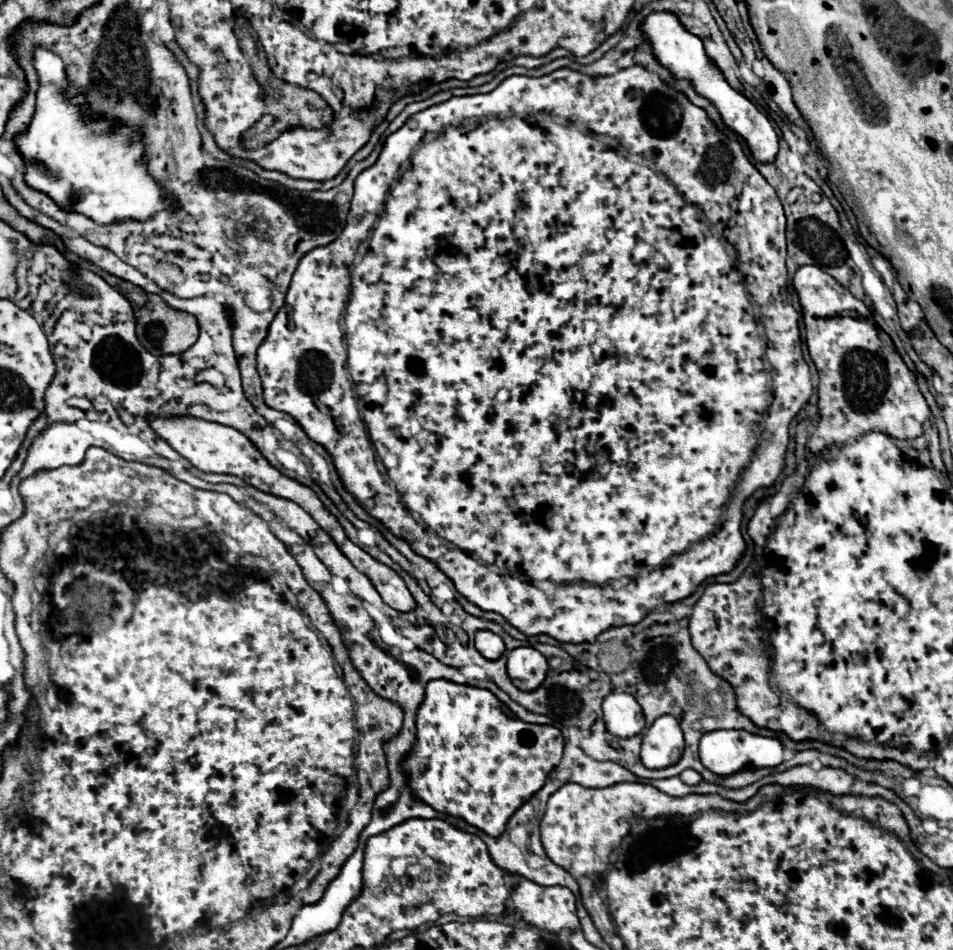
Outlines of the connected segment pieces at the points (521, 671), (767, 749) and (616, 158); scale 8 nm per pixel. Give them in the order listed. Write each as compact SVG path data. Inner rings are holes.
M518 647L508 655L508 677L522 691L532 691L540 687L546 673L546 657L534 647Z
M718 729L704 733L700 739L700 761L716 775L732 775L744 767L776 767L784 761L784 745L774 737L762 737L738 729Z
M632 65L632 67L626 67L626 69L620 69L620 71L618 71L618 73L614 73L614 75L610 75L610 77L588 77L588 75L584 75L584 73L580 73L580 71L572 71L572 69L556 69L556 71L552 71L552 73L548 73L548 75L542 75L542 77L526 77L526 75L512 75L512 77L508 77L508 79L504 79L504 81L502 81L502 83L500 83L500 85L498 85L498 87L496 87L496 89L494 89L494 91L490 91L490 93L484 93L484 95L466 95L466 97L452 97L452 99L448 99L448 101L444 101L444 103L438 103L438 105L432 105L432 107L428 107L428 109L424 109L424 111L420 111L420 113L414 113L414 115L412 115L412 117L410 117L410 119L408 119L408 121L406 121L406 123L404 123L404 125L402 125L402 127L400 127L400 129L398 129L398 131L394 131L394 133L392 133L392 135L388 135L388 137L386 137L386 141L384 141L384 147L382 147L382 153L380 153L380 157L378 157L378 161L376 161L376 163L374 163L374 165L372 165L372 167L368 167L368 169L364 169L364 171L362 171L362 173L360 173L360 175L358 175L358 177L356 177L356 183L354 183L354 199L352 199L352 203L350 203L350 213L348 213L348 223L346 223L346 227L344 227L344 231L342 231L342 233L340 233L340 235L338 235L338 239L336 239L336 241L332 241L332 243L328 243L328 245L326 245L326 247L314 247L314 249L312 249L312 251L308 251L308 253L306 253L306 255L304 255L304 257L302 257L302 259L300 259L300 263L298 263L298 267L296 267L296 271L294 271L294 275L292 275L292 283L290 283L290 289L288 289L288 293L286 293L286 301L284 301L284 305L282 305L282 309L280 309L280 311L278 311L278 313L276 313L276 317L274 317L274 321L272 321L272 323L270 323L270 327L268 327L268 335L266 335L266 339L264 339L264 341L262 341L262 345L260 345L260 347L258 347L258 357L256 357L256 361L258 361L258 373L260 373L260 379L262 379L262 397L264 397L264 401L266 401L266 405L268 405L268 407L272 407L272 409L276 409L276 411L284 411L284 413L288 413L288 415L292 415L292 417L294 417L294 419L296 419L296 423L298 423L298 425L300 425L300 427L302 427L302 429L304 429L304 431L306 431L306 435L308 435L308 437L310 437L310 439L312 439L312 441L316 441L316 443L320 443L320 445L322 445L322 447L324 447L324 449L326 449L326 451L328 451L328 453L330 453L330 457L332 457L332 461L334 461L334 467L336 467L336 471L338 471L338 475L340 475L340 479L342 479L342 483L344 483L344 487L346 487L346 489L348 489L348 493L350 493L350 495L352 495L352 497L354 497L354 499L356 499L356 501L358 501L358 503L360 503L360 505L362 505L362 507L364 507L364 511L366 511L366 513L368 513L368 515L372 515L372 517L376 517L376 519L378 519L378 521L382 521L382 523L384 523L384 527L386 527L386 529L390 529L390 531L392 531L392 533L394 533L394 535L396 535L396 537L400 537L400 539L404 539L404 541L406 541L406 543L408 543L408 545L410 545L410 547L412 547L412 549L414 549L414 551L416 551L416 553L418 553L418 555L422 555L422 557L426 557L426 559L428 559L428 561L432 561L432 563L434 563L434 565L436 565L436 567L438 567L438 569L440 569L440 571L442 571L442 573L444 573L444 575L446 575L446 577L450 577L450 579L452 579L452 583L454 583L454 585L456 585L456 589L458 589L458 593L462 593L462 595L464 595L464 597L466 597L466 599L468 599L468 601L470 601L470 603L474 603L474 605L478 605L478 607L480 607L480 609L482 609L482 611L494 611L494 613L500 613L500 615L502 615L502 617L504 617L504 619L506 619L506 621L508 621L508 623L510 623L510 625L514 625L514 627L516 627L516 629L518 629L518 631L522 631L522 633L524 633L524 635L538 635L538 633L546 633L546 635L550 635L550 637L554 637L554 639L556 639L556 641L560 641L560 643L592 643L592 641L596 641L596 637L598 637L598 635L600 635L600 633L602 633L602 631L606 631L606 629L610 629L610 627L614 627L614 625L636 625L636 623L640 623L640 621L642 621L642 619L644 619L644 617L646 617L646 615L648 615L648 613L650 613L650 611L654 611L654 609L658 609L658 607L664 607L664 605L668 605L668 603L674 603L674 601L680 601L680 600L682 600L682 599L684 599L684 598L686 598L686 597L688 597L688 596L690 596L690 595L692 595L692 593L694 593L694 591L696 591L696 587L698 587L698 585L700 585L700 583L702 583L702 581L704 581L704 579L708 579L708 577L716 577L716 575L720 575L720 573L730 573L730 571L732 571L732 569L734 569L734 567L736 567L736 563L738 563L738 561L740 561L740 555L742 555L742 553L744 553L744 547L746 547L746 543L744 543L744 537L742 537L742 533L740 533L740 523L742 523L742 505L744 505L744 501L746 501L746 499L748 499L748 497L750 497L750 495L752 495L752 493L754 493L754 491L756 491L756 489L760 489L760 487L770 487L770 485L774 485L774 481L776 481L776 479L778 479L778 475L780 475L780 473L782 473L782 469L784 469L784 455L786 455L786 447L788 447L788 439L790 439L790 437L788 437L788 427L790 427L790 421L792 421L792 419L794 419L794 417L796 417L796 415L798 415L798 411L800 411L800 409L802 409L802 407L804 407L804 403L806 403L806 401L808 401L808 399L810 399L810 395L812 395L812 383L810 383L810 369L808 369L808 365L806 365L806 361L804 361L804 357L802 357L802 343L800 343L800 331L798 331L798 313L796 313L796 309L794 309L794 307L792 307L792 301L790 301L790 295L788 295L788 289L786 289L786 275L788 275L788 273L786 273L786 265L784 265L784 259L786 259L786 235L784 235L784 229L786 229L786 217L784 217L784 211L782 211L782 205L780 205L780 199L778 199L778 195L776 195L776 191L774 191L774 187L772 187L772 185L770 185L770 183L768 183L768 181L766 181L766 179L764 179L764 177L762 177L762 175L760 175L760 171L758 171L758 169L756 169L756 167L754 167L754 165L752 165L752 163L750 163L750 161L748 161L748 157L746 157L746 155L744 155L744 151L742 151L742 147L740 147L740 145L738 145L738 143L736 143L736 145L734 145L734 143L732 143L732 147L728 147L728 145L726 145L726 143L724 143L724 141L722 141L722 135L720 135L720 133L718 133L718 129L716 129L716 125L714 125L714 123L712 123L712 121L710 121L710 117L708 117L708 115L706 115L706 111L704 111L704 109L700 109L700 107L696 107L696 105L692 105L692 103L690 103L690 101L688 101L688 97L684 97L684 93L680 93L680 91L676 91L676 89L672 89L672 87L670 87L670 85L668 85L668 83L664 83L664 81L662 81L662 79L660 79L660 77L658 77L658 75L656 75L656 73L652 73L652 71L648 71L648 69L644 69L644 67L642 67L642 65ZM534 113L550 113L550 115L558 115L558 117L564 117L564 119L568 119L568 121L578 121L578 123L586 123L586 125L588 125L588 129L590 129L590 131L594 131L594 133L606 133L606 135L610 135L610 137L614 137L614 139L618 139L618 141L620 141L620 147L622 147L622 151L620 151L620 153L618 153L618 151L616 151L616 149L612 149L612 147L610 147L610 145L606 145L606 143L602 143L602 141L598 141L598 139L596 139L596 137L592 137L592 135L590 135L590 133L582 133L582 131L578 131L578 129L574 129L574 127L570 127L570 125L560 125L560 123L556 123L556 121L546 121L546 119L538 119L538 117L534 117ZM468 117L488 117L488 119L486 119L486 121L484 121L484 123L472 123L472 121L470 121L470 119L468 119ZM426 131L438 131L438 137L436 137L436 139L434 139L434 141L428 141L428 143L422 143L422 145L420 145L420 147L418 147L418 149L416 149L416 151L414 151L414 149L412 149L412 147L416 147L416 145L418 145L418 143L420 143L420 139L422 139L422 135L424 135L424 133L426 133ZM630 155L638 155L638 157L642 157L642 159L646 159L646 161L648 161L648 163L650 163L650 167L652 167L652 169L656 169L656 171L660 171L660 173L664 173L664 175L666 175L666 177L668 177L668 179L666 179L666 177L660 177L660 173L652 173L652 169L650 169L650 167L648 167L648 165L640 165L640 163L636 163L636 161L630 161ZM406 159L410 159L410 167L408 167L408 169L406 169L406 171L404 171L404 173L402 173L402 175L400 175L400 177L398 177L398 181L396 181L396 185L394 185L394 187L392 187L392 189L390 189L390 185L392 185L392 183L394 183L394 179L396 179L396 173L398 173L398 169L400 169L400 165L402 165L402 163L404 163L404 161L406 161ZM356 201L360 201L360 203L364 203L364 205L362 205L362 207L356 207ZM696 213L704 213L704 215L706 215L706 217L708 217L708 221L712 221L712 223L717 223L717 224L715 224L715 225L714 225L714 226L712 226L712 227L711 227L711 228L710 228L710 230L709 230L709 231L708 231L708 232L707 232L707 233L692 233L692 229L696 229ZM368 233L370 233L370 236L369 236L369 238L370 238L370 237L371 237L371 234L372 234L372 239L370 239L370 249L368 249L368 253L366 253L366 257L364 257L364 259L362 259L362 261L360 261L360 263L359 263L359 262L354 262L354 260L353 260L353 265L355 265L355 264L357 264L357 263L358 263L358 265L356 265L356 267L354 267L354 269L352 269L352 266L353 266L353 265L351 265L351 270L352 270L352 287L350 287L350 271L348 271L348 265L350 265L350 263L352 263L352 259L354 259L354 253L356 253L356 249L358 249L358 245L360 245L360 243L362 243L362 242L364 242L364 241L367 241L367 240L368 240L368 239L366 239L366 240L364 240L364 237L368 237ZM752 293L754 293L754 297L756 297L756 301L758 301L758 317L756 317L756 313L754 313L754 305L752 305L752 301L750 301L750 295L752 295ZM344 307L346 307L346 317L344 317L344 323L346 323L346 341L348 341L348 371L350 371L350 377L352 377L352 383L354 383L354 389L356 389L356 393L354 393L354 389L352 389L352 383L350 383L350 379L348 379L348 375L346 375L346 347L344 347L344 341L342 341L342 333L340 333L340 323L338 323L338 321L340 321L340 315L342 315L342 311L344 311ZM392 487L393 487L393 488L395 488L395 489L396 489L396 491L398 491L398 493L400 493L400 497L404 497L404 505L408 505L408 509L412 509L412 513L411 513L411 515L410 515L410 513L408 513L408 509L406 509L406 507L404 507L404 505L402 505L402 501L400 501L400 497L396 497L396 491L394 491L394 489L392 489ZM735 488L736 488L736 489L738 489L738 491L736 491L736 493L734 493L734 501L736 501L736 503L734 503L734 501L732 501L732 505L730 505L730 509L732 509L732 517L726 517L726 521L724 521L724 525L722 525L722 527L720 527L720 531L718 531L718 533L714 533L714 535L712 535L712 537L710 537L710 539L702 539L702 537L704 537L704 535L710 535L710 533L712 533L712 531L714 531L714 529L716 529L716 523L718 523L718 519L720 519L720 515L722 515L722 505L724 505L724 503L726 503L726 501L728 501L728 497L730 497L730 495L732 495L732 492L734 492L734 491L735 491ZM700 539L702 539L702 543L696 543L696 547L690 547L690 551L686 551L686 553L682 553L682 551L684 551L684 549L686 549L686 547L688 547L688 545L690 545L690 543L694 543L694 541L700 541ZM668 557L672 557L672 559L670 559L670 563L668 563L668 565L664 565L664 567L660 567L660 569L654 569L654 571L652 571L652 573L648 573L648 575L644 575L644 577L636 577L636 575L638 575L638 573L640 573L640 571L642 571L642 567L658 567L658 565L662 565L662 563L664 563L664 561L666 561L666 559L668 559ZM622 577L630 577L630 579L632 579L632 581L630 581L630 583L628 583L628 585L626 585L626 587L622 587L622 589L616 589L616 591L614 591L614 589L610 589L610 587L608 587L608 585L606 585L606 587L598 587L598 585L604 585L604 583L608 583L608 581L618 581L618 579L622 579ZM534 579L550 579L550 581L552 581L552 583L554 583L554 584L556 584L556 589L555 589L555 595L554 595L554 597L546 597L546 595L544 595L544 593L542 593L542 591L540 591L540 589L536 589L536 587L534 587L534 585L532 585L532 583L533 583L533 581L534 581Z

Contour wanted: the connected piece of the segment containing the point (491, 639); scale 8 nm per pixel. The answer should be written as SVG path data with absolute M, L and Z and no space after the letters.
M476 631L476 649L486 659L498 659L504 653L504 641L492 631Z

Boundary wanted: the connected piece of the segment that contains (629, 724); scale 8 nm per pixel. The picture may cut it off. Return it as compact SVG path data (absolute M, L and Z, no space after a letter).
M608 693L602 701L606 729L616 737L634 737L644 729L644 715L638 701L628 693Z

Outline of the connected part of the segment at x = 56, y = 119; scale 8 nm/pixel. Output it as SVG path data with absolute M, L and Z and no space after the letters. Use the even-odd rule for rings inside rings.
M36 47L34 51L34 69L38 75L38 91L36 91L36 111L26 129L26 133L16 135L14 143L18 153L24 157L26 173L24 181L28 187L52 197L60 209L72 209L76 213L86 215L98 225L108 225L112 221L146 221L154 217L158 211L168 209L170 203L166 191L154 181L148 173L148 163L144 157L144 133L142 129L130 127L122 121L112 121L106 117L92 117L92 109L88 103L72 105L66 101L64 93L68 91L68 75L62 59L50 49Z

